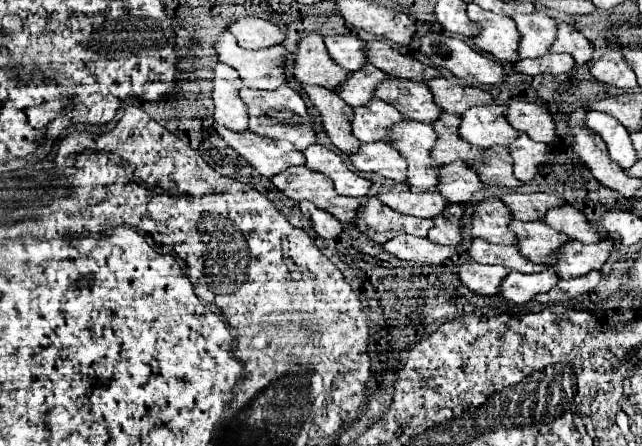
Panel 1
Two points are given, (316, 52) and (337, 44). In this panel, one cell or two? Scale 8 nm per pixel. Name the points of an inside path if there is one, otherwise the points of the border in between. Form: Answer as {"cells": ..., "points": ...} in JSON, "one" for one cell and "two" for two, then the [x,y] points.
{"cells":"two","points":[[323,38],[329,56],[332,57],[332,59],[336,61],[338,65],[341,65],[342,67],[344,67],[344,69],[347,69],[350,73]]}

